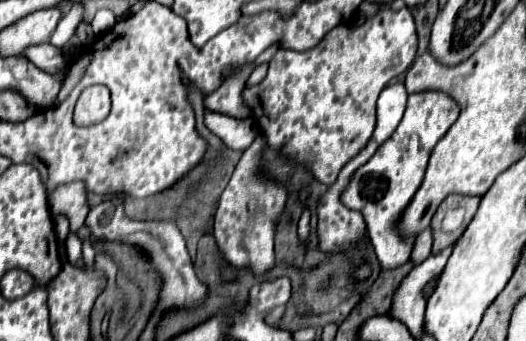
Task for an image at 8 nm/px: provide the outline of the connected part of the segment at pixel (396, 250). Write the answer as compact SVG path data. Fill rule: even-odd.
M421 91L409 95L405 115L399 127L393 131L391 139L387 139L377 149L377 153L353 175L347 191L343 193L345 207L355 209L365 217L371 245L381 269L399 267L409 261L415 237L403 237L397 225L403 211L407 209L407 203L411 203L415 191L421 187L433 147L449 131L457 117L459 105L449 93Z

